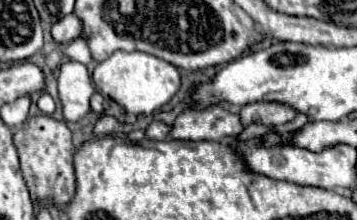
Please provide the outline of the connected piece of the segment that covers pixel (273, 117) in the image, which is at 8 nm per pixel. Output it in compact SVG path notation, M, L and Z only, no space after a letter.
M255 102L239 110L239 120L243 126L259 122L263 126L281 126L295 118L295 110L277 102Z

